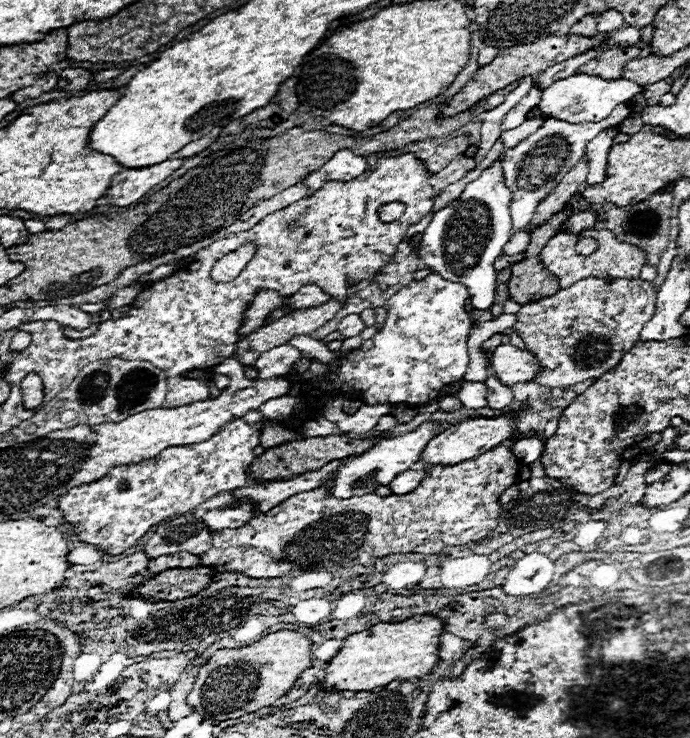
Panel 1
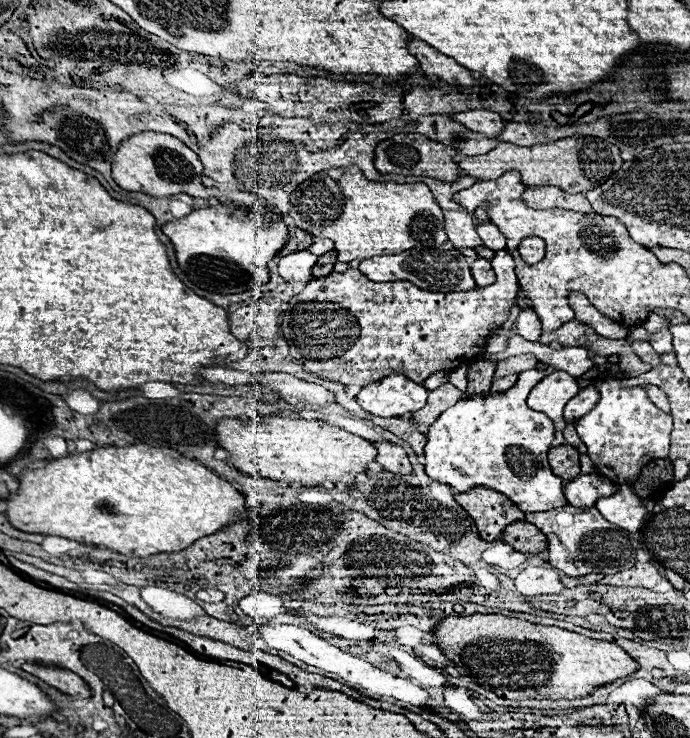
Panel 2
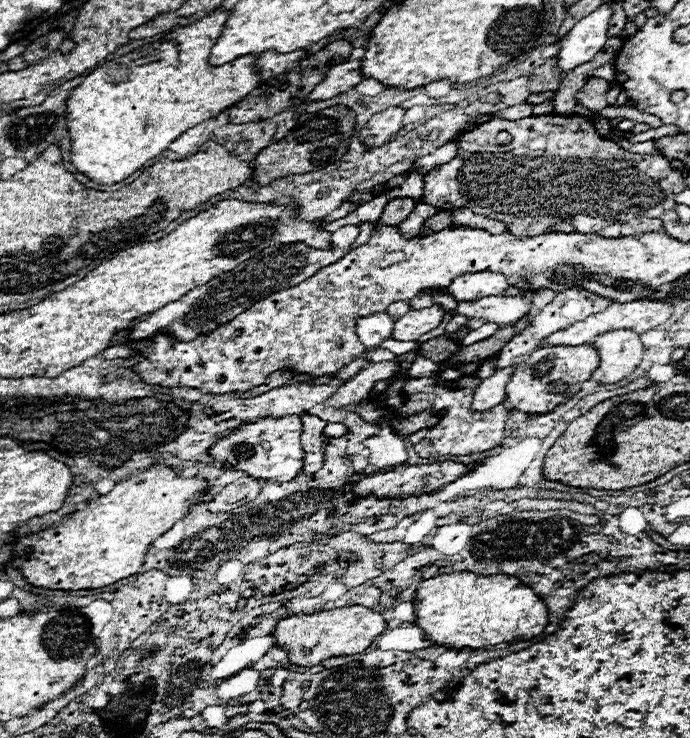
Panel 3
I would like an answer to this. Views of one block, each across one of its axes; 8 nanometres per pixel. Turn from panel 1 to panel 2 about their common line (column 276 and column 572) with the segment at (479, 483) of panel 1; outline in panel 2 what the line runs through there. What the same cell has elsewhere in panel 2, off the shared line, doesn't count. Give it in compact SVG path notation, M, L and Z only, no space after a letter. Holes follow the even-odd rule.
M570 504L554 508L554 512L526 512L526 520L540 528L548 538L548 562L562 570L566 576L578 578L598 572L620 572L636 564L638 542L630 538L630 532L610 524L594 506L574 508Z

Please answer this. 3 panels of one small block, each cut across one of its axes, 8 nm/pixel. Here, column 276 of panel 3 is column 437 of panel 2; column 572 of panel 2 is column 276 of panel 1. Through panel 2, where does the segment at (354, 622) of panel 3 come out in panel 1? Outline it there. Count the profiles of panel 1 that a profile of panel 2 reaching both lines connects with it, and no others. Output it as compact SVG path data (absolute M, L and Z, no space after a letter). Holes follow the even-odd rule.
M280 630L264 636L262 640L236 648L216 650L214 656L200 668L194 688L188 694L188 704L194 712L210 720L230 720L272 706L274 700L284 696L296 678L312 666L312 640L294 630Z

